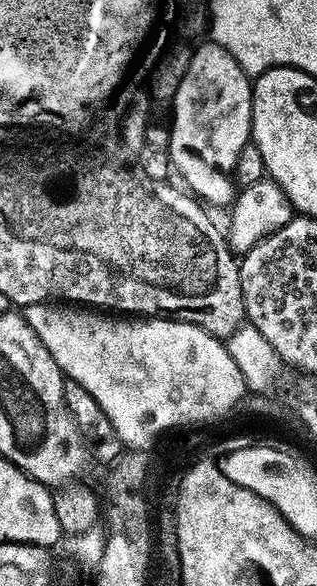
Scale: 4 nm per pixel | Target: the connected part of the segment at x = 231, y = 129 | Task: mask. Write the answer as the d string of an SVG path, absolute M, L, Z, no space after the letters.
M207 41L198 52L193 52L188 77L184 77L184 85L180 85L172 107L174 117L168 150L173 170L182 174L185 186L203 204L211 208L233 208L240 194L236 182L238 162L246 147L251 146L254 134L251 76L236 60L222 55L213 42Z

